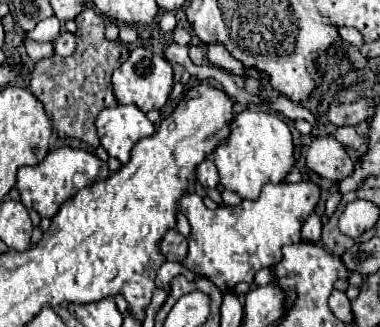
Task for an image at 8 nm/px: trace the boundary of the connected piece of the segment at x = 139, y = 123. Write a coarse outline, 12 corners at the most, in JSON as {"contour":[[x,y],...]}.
{"contour":[[136,105],[104,109],[102,147],[128,163],[134,143],[156,131]]}

